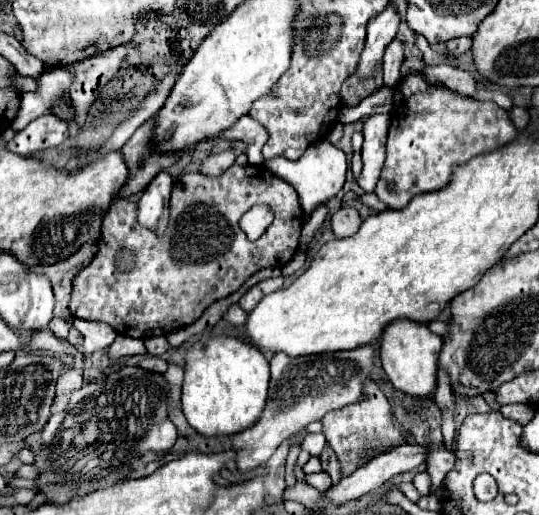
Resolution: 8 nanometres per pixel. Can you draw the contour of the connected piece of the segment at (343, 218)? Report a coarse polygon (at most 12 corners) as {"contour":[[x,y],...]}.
{"contour":[[345,208],[331,216],[337,238],[353,236],[363,218]]}

